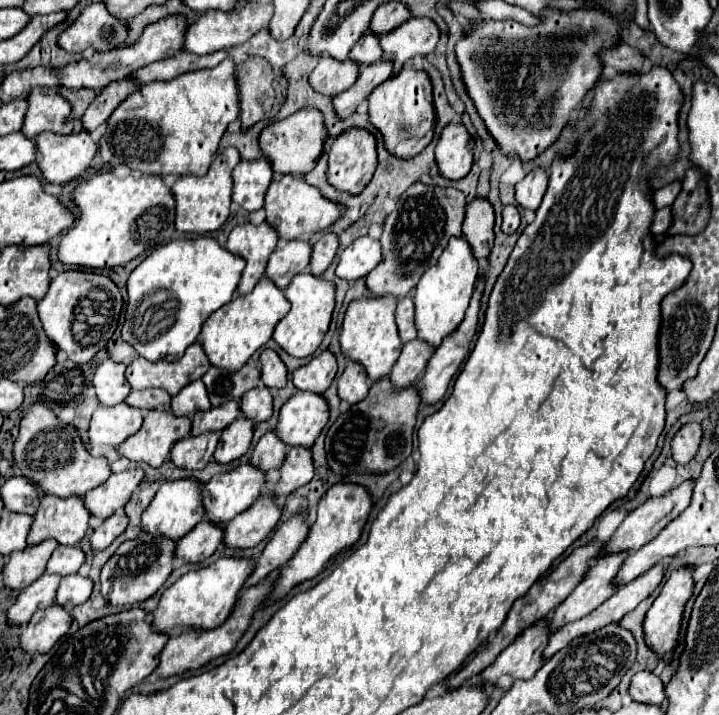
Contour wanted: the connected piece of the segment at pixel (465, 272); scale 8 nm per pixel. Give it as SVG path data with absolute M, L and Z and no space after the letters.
M453 237L447 249L441 253L437 265L425 271L425 275L417 285L417 291L415 291L417 339L429 343L429 347L433 349L439 349L443 339L449 337L459 327L475 289L477 269L479 269L477 261L473 261L473 255L469 251L469 243L465 243L465 237Z

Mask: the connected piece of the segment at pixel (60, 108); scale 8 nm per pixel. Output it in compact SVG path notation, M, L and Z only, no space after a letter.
M37 87L27 95L27 113L21 133L29 139L43 131L69 135L75 129L75 121L69 121L69 115L71 105L57 91Z

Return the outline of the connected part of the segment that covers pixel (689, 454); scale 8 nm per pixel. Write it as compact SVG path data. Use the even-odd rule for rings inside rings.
M687 423L683 425L671 441L671 457L675 459L675 463L689 463L693 459L693 455L699 449L699 441L701 441L701 425L699 423Z

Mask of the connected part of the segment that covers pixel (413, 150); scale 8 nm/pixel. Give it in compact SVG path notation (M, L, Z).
M405 67L401 75L395 75L377 87L367 103L369 103L369 123L383 135L385 149L397 159L411 159L419 155L433 139L435 131L435 107L433 107L433 91L425 71L415 71Z

